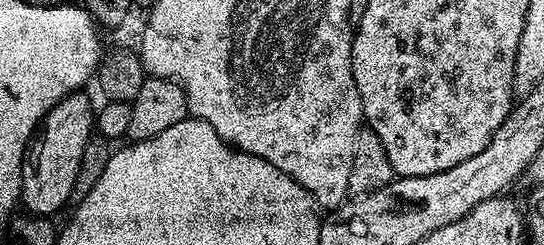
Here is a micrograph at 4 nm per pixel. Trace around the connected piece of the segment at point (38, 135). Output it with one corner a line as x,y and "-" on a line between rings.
76,91
60,99
35,130
27,155
23,158
23,187
21,205
28,214
50,218
64,204
70,202
73,183
77,183
77,171
81,167
81,155
85,143
89,143
97,125
97,109
86,97
86,92

